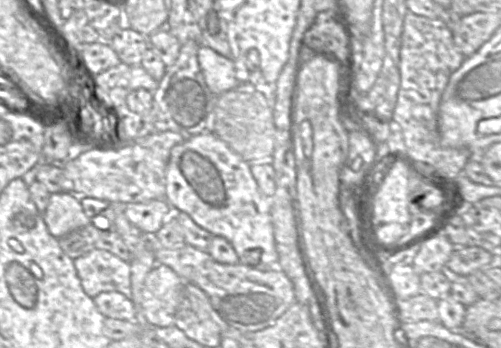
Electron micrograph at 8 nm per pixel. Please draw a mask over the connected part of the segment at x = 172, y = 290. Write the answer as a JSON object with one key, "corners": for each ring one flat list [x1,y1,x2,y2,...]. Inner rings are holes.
{"corners":[[155,265,147,274,141,293,141,308,148,323,157,327,175,325,184,283,170,267]]}

